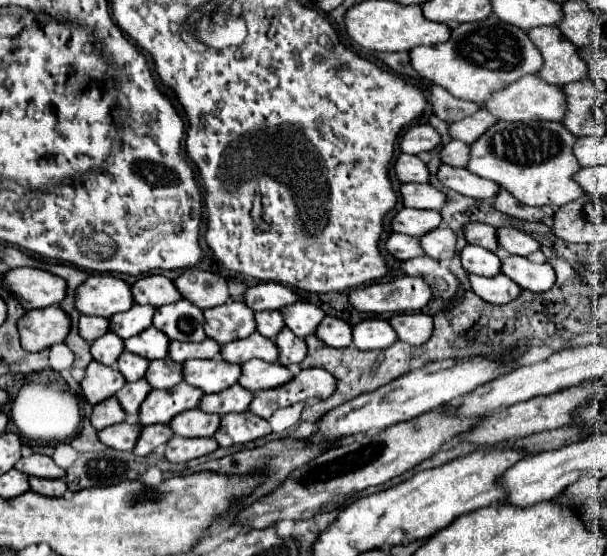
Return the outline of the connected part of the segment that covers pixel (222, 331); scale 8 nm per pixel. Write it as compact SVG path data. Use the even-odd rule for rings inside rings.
M228 301L214 309L206 309L204 317L206 317L204 323L206 337L218 341L220 345L244 339L256 331L254 311L238 301Z

